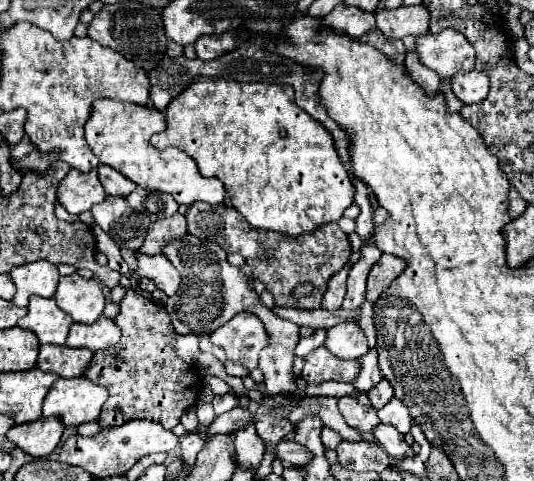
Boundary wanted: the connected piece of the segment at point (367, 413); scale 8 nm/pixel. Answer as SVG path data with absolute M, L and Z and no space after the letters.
M348 395L340 397L338 405L340 405L340 413L348 421L348 425L352 425L354 429L372 433L372 429L376 429L376 425L380 425L380 419L376 417L376 409L362 407L356 399L352 399Z

